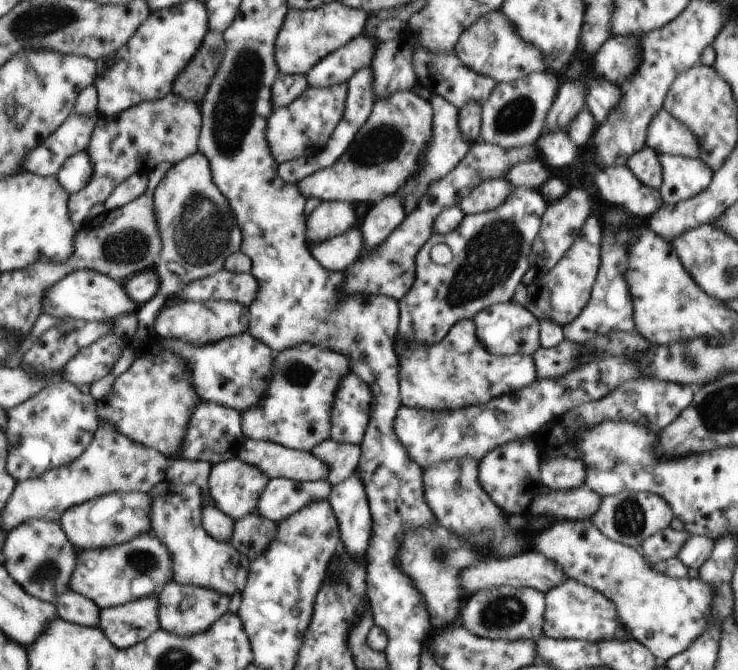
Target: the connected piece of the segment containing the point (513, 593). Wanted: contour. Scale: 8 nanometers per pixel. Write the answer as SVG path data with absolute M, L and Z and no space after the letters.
M509 587L478 590L466 597L458 621L466 630L479 637L504 639L510 642L524 638L536 640L543 634L545 594L530 587Z

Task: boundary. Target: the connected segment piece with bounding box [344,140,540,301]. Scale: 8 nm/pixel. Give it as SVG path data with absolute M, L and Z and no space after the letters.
M481 140L474 142L468 154L462 158L452 172L440 180L434 180L428 186L428 190L418 199L416 208L405 216L400 226L395 228L394 232L382 244L378 244L378 248L370 256L362 253L356 260L354 268L351 265L344 271L348 294L350 292L354 292L354 294L376 294L378 292L378 295L386 294L387 297L392 296L397 301L404 298L404 294L412 288L415 279L416 254L435 232L434 220L438 214L446 207L458 205L462 198L470 194L485 180L505 178L506 172L510 172L512 166L516 166L520 162L530 162L536 158L540 158L540 152L534 144L504 150L500 146Z

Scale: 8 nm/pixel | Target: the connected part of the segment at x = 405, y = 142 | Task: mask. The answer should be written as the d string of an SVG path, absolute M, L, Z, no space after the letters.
M412 91L396 92L388 96L388 100L375 101L371 115L366 124L358 130L350 148L332 166L317 170L297 182L298 190L307 198L320 198L322 201L346 201L354 206L369 207L388 196L395 195L408 182L408 178L416 176L420 158L426 152L426 146L432 138L432 123L433 108L430 102Z

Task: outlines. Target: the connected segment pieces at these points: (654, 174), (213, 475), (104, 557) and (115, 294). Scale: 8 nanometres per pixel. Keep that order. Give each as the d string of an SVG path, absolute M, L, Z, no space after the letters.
M647 145L632 154L628 160L628 168L632 168L632 174L637 180L654 190L659 190L663 180L662 164L658 160L655 150Z
M238 457L216 463L209 472L210 501L226 516L238 520L257 510L258 499L269 478L259 468L238 460Z
M140 534L110 548L78 551L76 568L70 578L70 591L92 599L102 610L114 608L138 598L158 596L164 586L173 580L172 556L154 534Z
M78 268L62 278L44 294L42 313L56 316L62 320L78 319L85 321L112 320L121 314L137 314L140 304L136 304L124 290L123 280L114 280L106 274L94 272L88 268Z

